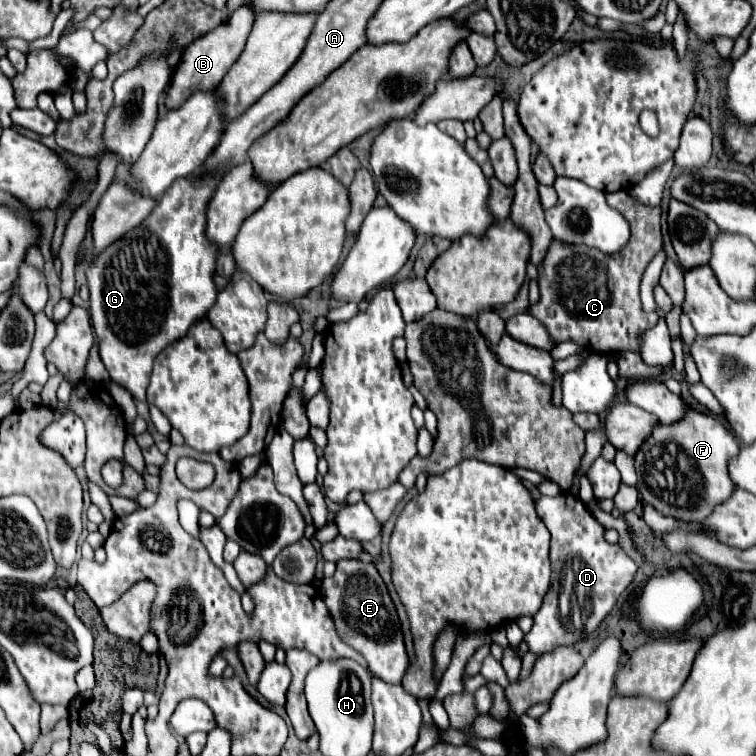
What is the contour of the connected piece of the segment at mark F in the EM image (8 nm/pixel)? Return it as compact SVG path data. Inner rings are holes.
M690 411L674 425L658 425L642 443L634 455L638 473L636 489L642 499L662 515L686 523L702 523L710 517L714 505L720 505L736 491L734 481L730 481L730 473L726 473L726 465L730 463L730 457L736 457L738 453L740 445L732 431L702 411Z

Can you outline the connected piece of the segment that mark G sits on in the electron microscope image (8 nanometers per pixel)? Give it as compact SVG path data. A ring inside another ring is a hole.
M200 177L174 181L174 185L158 199L154 211L136 229L128 231L116 243L106 247L98 257L94 257L86 271L90 287L92 327L98 339L102 363L110 373L110 379L128 389L138 401L146 401L146 387L154 357L166 349L166 345L182 339L186 329L190 329L194 321L206 317L210 305L216 301L216 287L212 281L212 273L216 269L216 247L210 245L210 241L204 237L204 211L216 181L220 181L220 177L212 177L210 181Z

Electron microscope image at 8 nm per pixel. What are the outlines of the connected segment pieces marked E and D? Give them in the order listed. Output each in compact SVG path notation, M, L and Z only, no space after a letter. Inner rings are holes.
M342 559L336 563L336 573L322 581L320 593L334 619L338 637L354 647L368 661L368 669L386 683L400 683L410 665L404 637L400 631L394 601L374 567L360 559Z
M562 493L558 497L540 497L536 501L536 511L552 535L552 583L540 611L534 615L532 629L524 635L524 641L530 653L542 655L554 651L556 647L574 645L596 631L602 619L612 611L618 595L634 579L636 563L620 549L620 545L612 545L604 539L606 529L578 497L570 493Z

